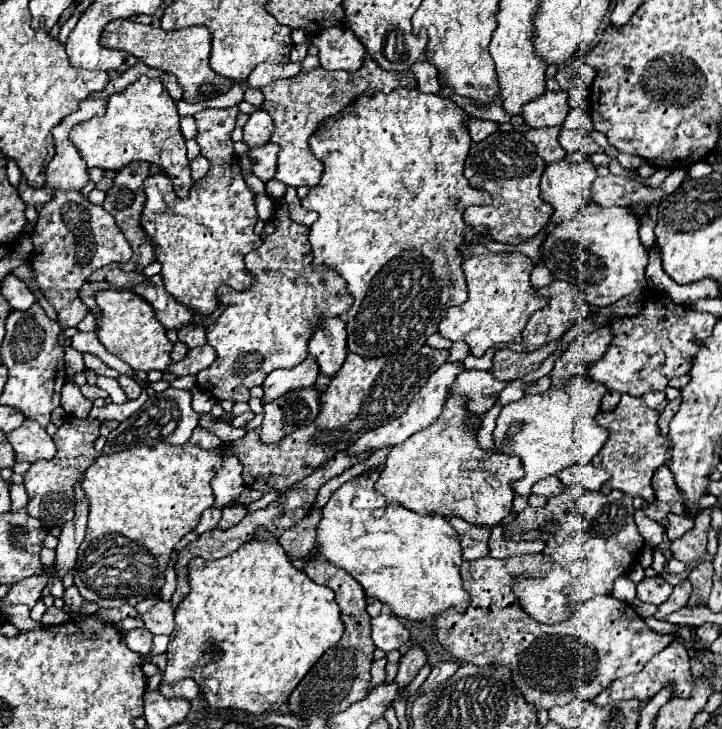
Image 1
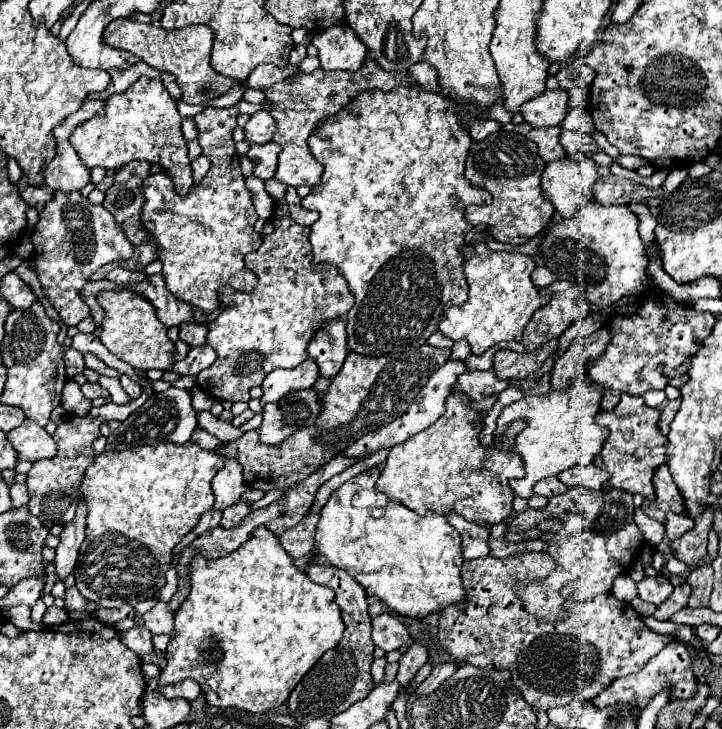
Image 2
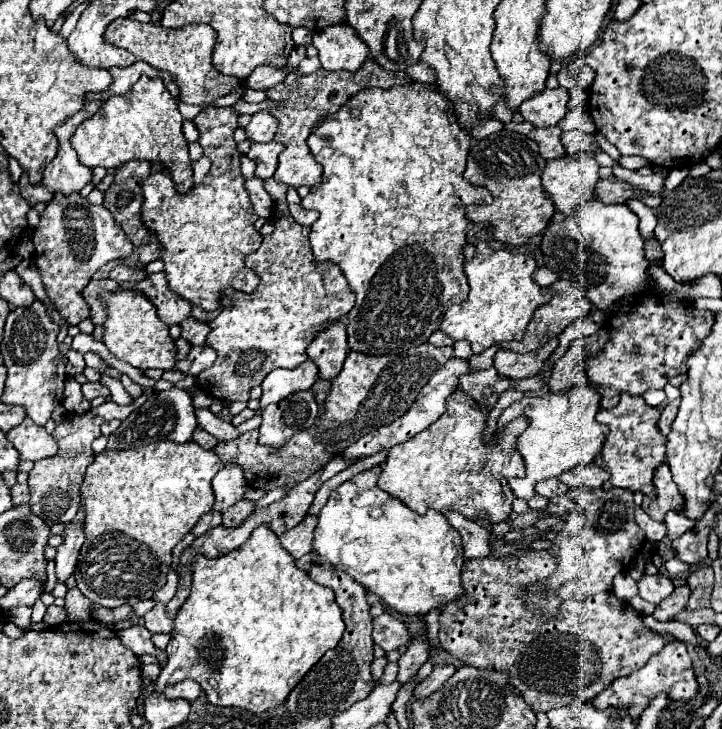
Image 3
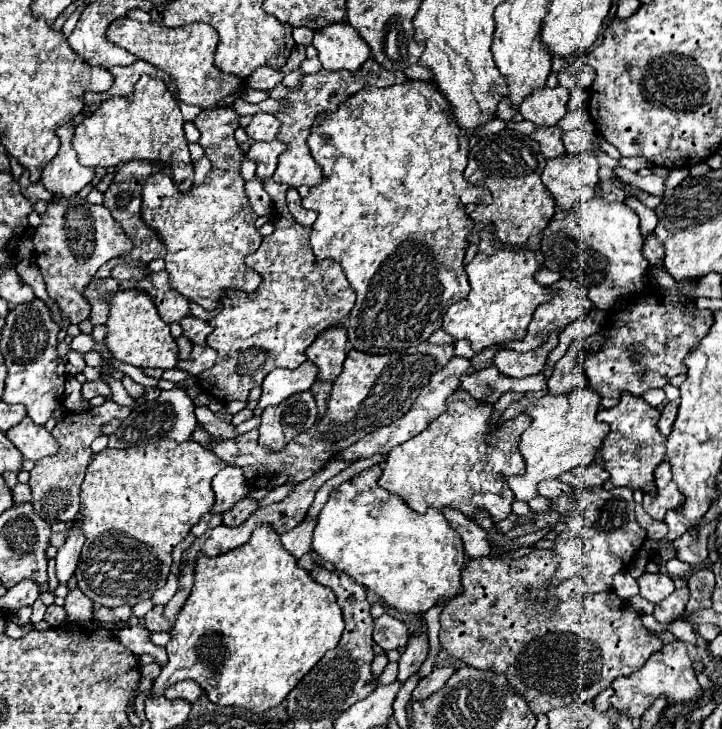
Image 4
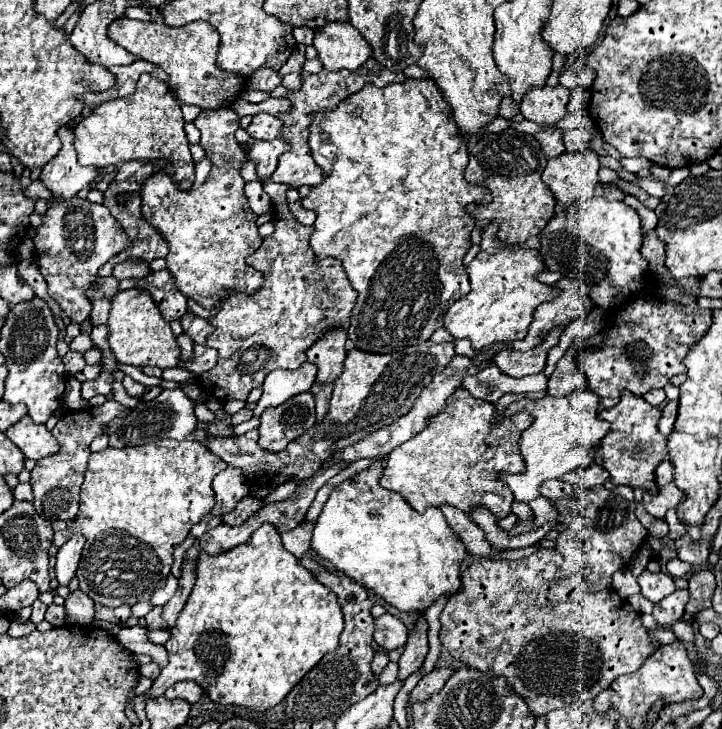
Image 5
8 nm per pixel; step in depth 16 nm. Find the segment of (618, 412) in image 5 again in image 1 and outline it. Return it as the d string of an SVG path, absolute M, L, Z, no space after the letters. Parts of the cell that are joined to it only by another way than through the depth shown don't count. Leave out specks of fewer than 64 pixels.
M622 396L620 404L612 412L600 412L596 416L598 424L610 430L606 444L592 460L594 466L610 472L610 476L612 476L608 480L608 484L602 486L603 494L617 489L630 494L630 496L642 496L644 500L650 500L650 502L654 500L650 480L652 480L656 468L668 462L666 450L668 450L668 442L670 442L666 436L660 434L658 416L660 414L656 410L648 408L642 398L634 398L634 396Z

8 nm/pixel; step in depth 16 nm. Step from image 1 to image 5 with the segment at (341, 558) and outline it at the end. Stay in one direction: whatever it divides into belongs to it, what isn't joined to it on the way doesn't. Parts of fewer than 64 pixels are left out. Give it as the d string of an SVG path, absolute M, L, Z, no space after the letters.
M374 462L356 476L344 480L334 488L328 502L324 504L322 514L316 520L312 550L316 550L324 560L334 568L346 572L358 584L366 584L372 592L382 596L388 604L404 612L420 612L428 608L438 596L454 594L460 590L460 564L466 558L464 544L448 528L444 514L436 506L428 506L424 514L418 514L398 492L388 492L380 486L380 476L384 468L380 462Z

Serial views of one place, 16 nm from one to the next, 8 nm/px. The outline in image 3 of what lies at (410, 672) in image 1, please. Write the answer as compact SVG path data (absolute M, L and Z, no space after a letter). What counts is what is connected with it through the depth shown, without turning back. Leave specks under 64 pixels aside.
M424 636L420 638L412 638L406 652L400 656L398 664L400 664L400 670L398 670L398 682L404 684L408 682L416 672L418 668L426 662L428 658L428 640Z

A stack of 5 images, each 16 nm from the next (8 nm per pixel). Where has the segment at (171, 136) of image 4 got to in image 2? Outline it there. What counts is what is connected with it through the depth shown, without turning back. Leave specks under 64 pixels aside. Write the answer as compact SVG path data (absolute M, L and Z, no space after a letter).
M140 76L126 94L116 94L106 100L104 114L96 114L90 120L82 122L72 132L70 142L88 168L120 168L130 160L146 160L164 166L174 180L176 192L188 194L194 182L188 148L180 124L182 116L178 112L176 100L164 88L162 80Z

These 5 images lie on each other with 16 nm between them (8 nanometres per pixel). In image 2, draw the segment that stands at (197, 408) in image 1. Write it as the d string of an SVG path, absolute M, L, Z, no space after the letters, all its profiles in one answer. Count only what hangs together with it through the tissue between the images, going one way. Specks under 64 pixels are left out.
M198 386L191 389L192 394L192 406L196 412L199 411L210 411L215 401L210 394L200 390Z

